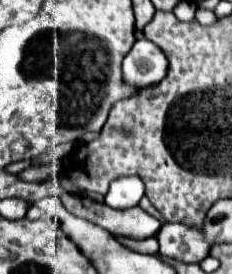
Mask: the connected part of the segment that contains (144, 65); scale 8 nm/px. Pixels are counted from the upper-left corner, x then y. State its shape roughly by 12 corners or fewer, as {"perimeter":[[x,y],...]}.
{"perimeter":[[146,38],[122,62],[124,82],[138,88],[166,76],[164,52]]}

